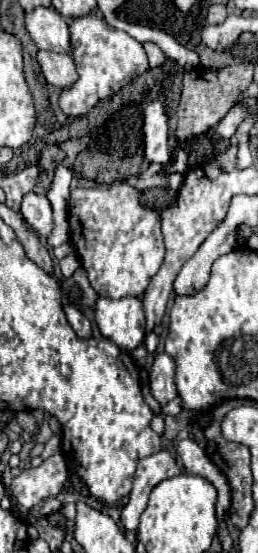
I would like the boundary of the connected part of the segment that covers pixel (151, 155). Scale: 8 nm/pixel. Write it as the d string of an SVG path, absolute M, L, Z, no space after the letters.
M153 102L145 110L145 124L143 124L143 134L145 134L145 160L151 164L167 164L169 162L169 126L167 126L167 116L165 108L161 102Z

